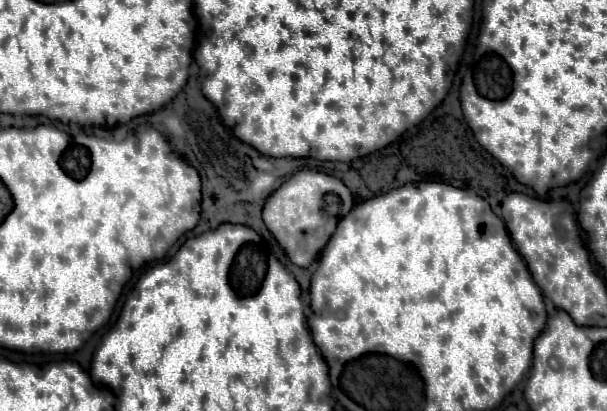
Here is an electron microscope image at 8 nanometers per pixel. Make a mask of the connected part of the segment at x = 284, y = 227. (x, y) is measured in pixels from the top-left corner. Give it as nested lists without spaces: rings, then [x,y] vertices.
[[[298,171],[268,197],[262,219],[276,241],[284,247],[290,261],[300,267],[308,267],[328,243],[338,221],[352,209],[352,205],[354,197],[338,177],[320,171]]]

